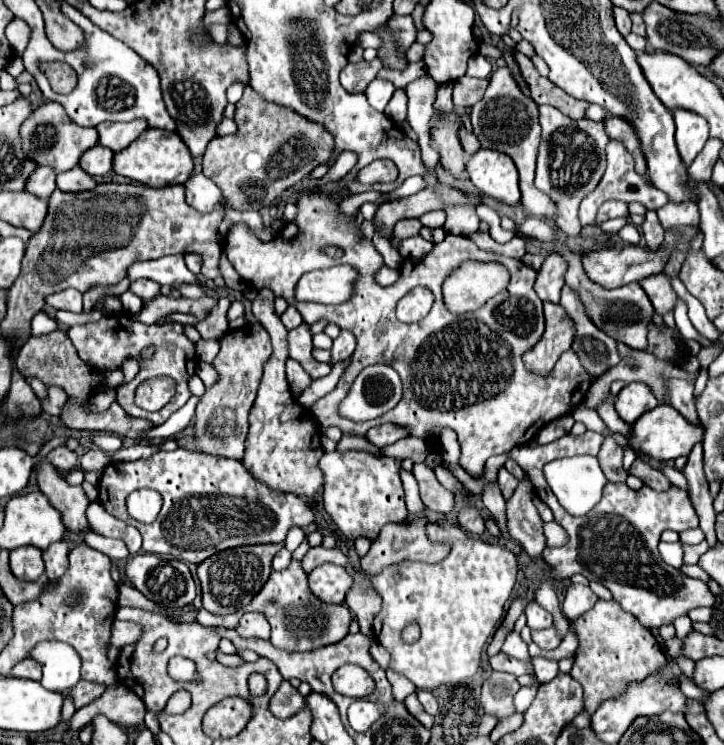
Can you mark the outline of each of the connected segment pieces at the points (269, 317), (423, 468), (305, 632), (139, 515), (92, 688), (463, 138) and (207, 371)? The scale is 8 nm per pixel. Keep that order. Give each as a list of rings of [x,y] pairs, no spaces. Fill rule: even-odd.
[[[269,289],[259,291],[259,295],[253,299],[253,315],[271,335],[273,355],[265,363],[259,393],[250,410],[249,431],[242,463],[247,471],[251,471],[253,477],[269,483],[269,487],[273,487],[275,491],[287,491],[299,497],[313,497],[323,485],[323,475],[319,469],[319,459],[323,455],[321,435],[313,419],[309,419],[309,411],[305,411],[289,393],[289,385],[285,379],[285,361],[289,359],[287,329],[277,317],[273,301],[275,297]]]
[[[417,463],[413,467],[413,475],[419,483],[419,493],[421,493],[421,501],[425,503],[427,509],[435,511],[435,513],[441,513],[441,515],[447,515],[453,505],[455,505],[455,499],[453,499],[453,493],[447,491],[435,477],[433,469],[427,465],[427,463]]]
[[[291,559],[291,565],[287,569],[273,571],[269,581],[253,597],[249,607],[243,607],[243,611],[263,613],[271,625],[271,643],[287,651],[311,651],[337,643],[349,633],[349,623],[353,619],[347,605],[323,603],[311,593],[307,585],[307,573],[297,559]]]
[[[137,489],[129,495],[127,509],[129,509],[131,517],[135,517],[137,521],[151,523],[151,519],[159,515],[161,497],[153,489]]]
[[[79,681],[75,687],[67,689],[65,693],[61,693],[63,697],[69,697],[75,705],[75,709],[81,709],[83,705],[89,705],[91,701],[95,701],[97,697],[101,697],[105,691],[105,687],[101,687],[99,683],[89,683],[89,681]]]
[[[459,127],[457,135],[459,135],[461,147],[463,147],[463,151],[465,151],[467,155],[473,155],[477,149],[481,149],[481,145],[477,143],[477,137],[475,137],[473,133],[467,133],[467,131],[465,131],[465,127]]]
[[[198,362],[196,374],[203,381],[206,388],[212,387],[218,379],[218,374],[212,364]]]

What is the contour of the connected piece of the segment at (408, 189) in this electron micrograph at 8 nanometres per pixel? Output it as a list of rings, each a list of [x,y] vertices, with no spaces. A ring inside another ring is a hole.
[[[409,177],[399,189],[395,189],[395,199],[411,195],[411,193],[419,193],[423,187],[425,187],[425,179],[423,177]]]

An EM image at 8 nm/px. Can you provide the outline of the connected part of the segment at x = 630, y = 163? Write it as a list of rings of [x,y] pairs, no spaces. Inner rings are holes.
[[[611,139],[611,141],[607,143],[607,147],[605,147],[605,153],[607,153],[607,169],[605,169],[605,173],[603,173],[603,177],[601,177],[601,183],[599,183],[589,195],[585,195],[583,201],[581,201],[581,209],[579,209],[581,225],[593,225],[593,223],[595,223],[597,209],[599,209],[605,201],[611,201],[611,199],[625,201],[625,203],[639,201],[639,203],[643,203],[647,209],[653,209],[653,211],[657,211],[659,207],[663,207],[663,205],[669,201],[663,191],[659,191],[657,187],[653,187],[647,177],[641,177],[641,175],[635,171],[633,155],[625,149],[623,143]]]

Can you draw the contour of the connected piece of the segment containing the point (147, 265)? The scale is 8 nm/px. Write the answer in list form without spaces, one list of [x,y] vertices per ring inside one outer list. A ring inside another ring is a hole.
[[[167,255],[155,261],[141,261],[133,263],[127,271],[129,281],[137,279],[151,279],[159,285],[173,285],[173,283],[195,283],[197,277],[187,269],[183,255]]]

